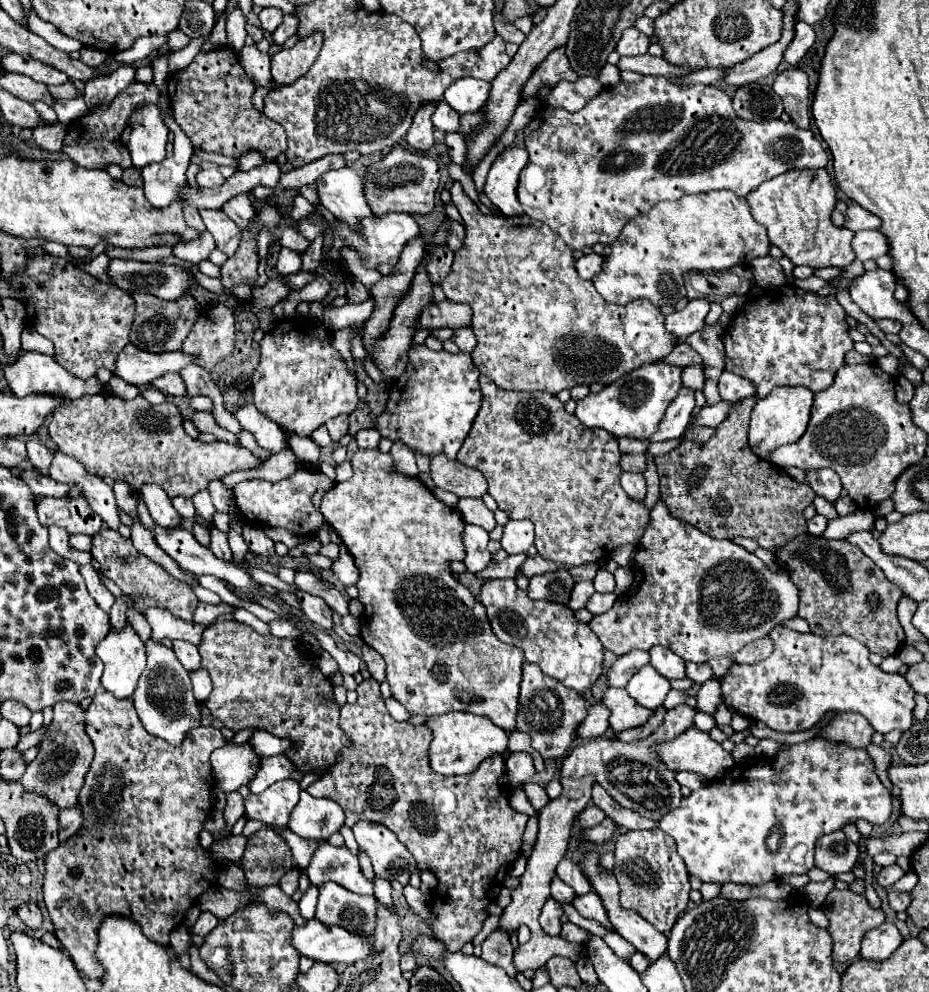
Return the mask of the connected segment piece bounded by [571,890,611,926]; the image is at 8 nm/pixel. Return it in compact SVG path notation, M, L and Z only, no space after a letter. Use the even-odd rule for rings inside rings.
M593 890L587 892L585 896L575 896L571 904L575 906L575 910L583 918L593 918L593 920L597 920L597 922L601 922L605 926L611 926L609 920L607 920L607 912L605 912L605 908L601 904L601 898Z

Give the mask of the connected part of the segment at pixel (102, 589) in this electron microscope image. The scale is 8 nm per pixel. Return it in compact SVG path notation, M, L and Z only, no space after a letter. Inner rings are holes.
M87 564L87 566L81 566L81 574L83 574L83 578L85 578L85 584L87 584L87 590L89 590L91 598L99 604L99 608L103 608L103 612L109 614L111 606L115 604L115 596L113 596L113 594L109 592L109 588L101 582L99 572L97 572L91 564Z

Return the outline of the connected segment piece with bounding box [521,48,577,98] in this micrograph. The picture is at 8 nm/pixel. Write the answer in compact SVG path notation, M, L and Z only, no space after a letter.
M557 48L553 50L537 68L535 72L531 74L531 78L527 80L521 96L523 98L529 98L529 96L535 96L535 92L541 88L541 86L555 86L557 82L561 80L569 80L569 82L575 82L577 76L575 72L571 72L571 64L565 56L565 50L563 48Z

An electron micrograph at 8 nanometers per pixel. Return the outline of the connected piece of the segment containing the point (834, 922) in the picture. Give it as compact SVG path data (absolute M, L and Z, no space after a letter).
M831 890L821 906L829 920L827 932L833 938L833 962L841 964L841 958L857 958L861 950L863 936L877 928L881 922L885 922L885 914L881 910L873 910L865 898L865 894L855 894L851 890Z

